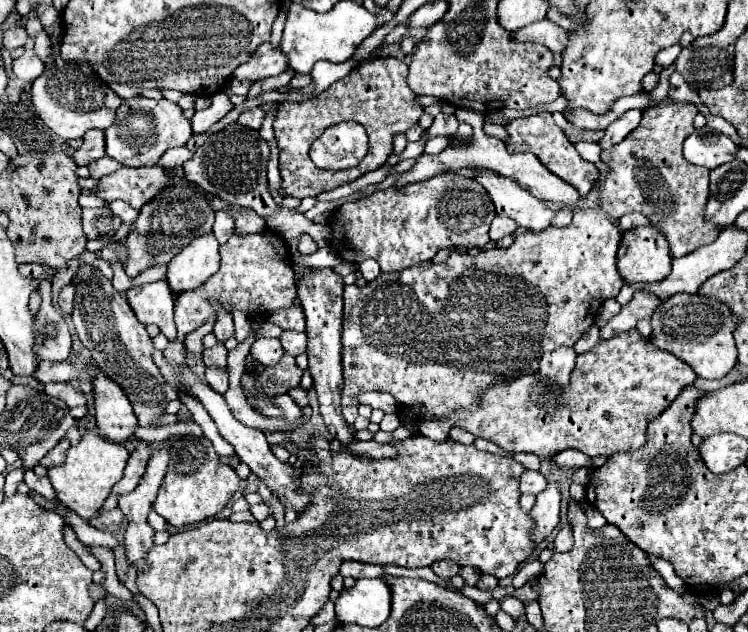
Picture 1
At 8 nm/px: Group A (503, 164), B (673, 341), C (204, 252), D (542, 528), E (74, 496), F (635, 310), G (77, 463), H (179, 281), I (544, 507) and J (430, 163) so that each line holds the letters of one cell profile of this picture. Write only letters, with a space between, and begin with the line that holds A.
A J
B
C H
D I
E G
F

